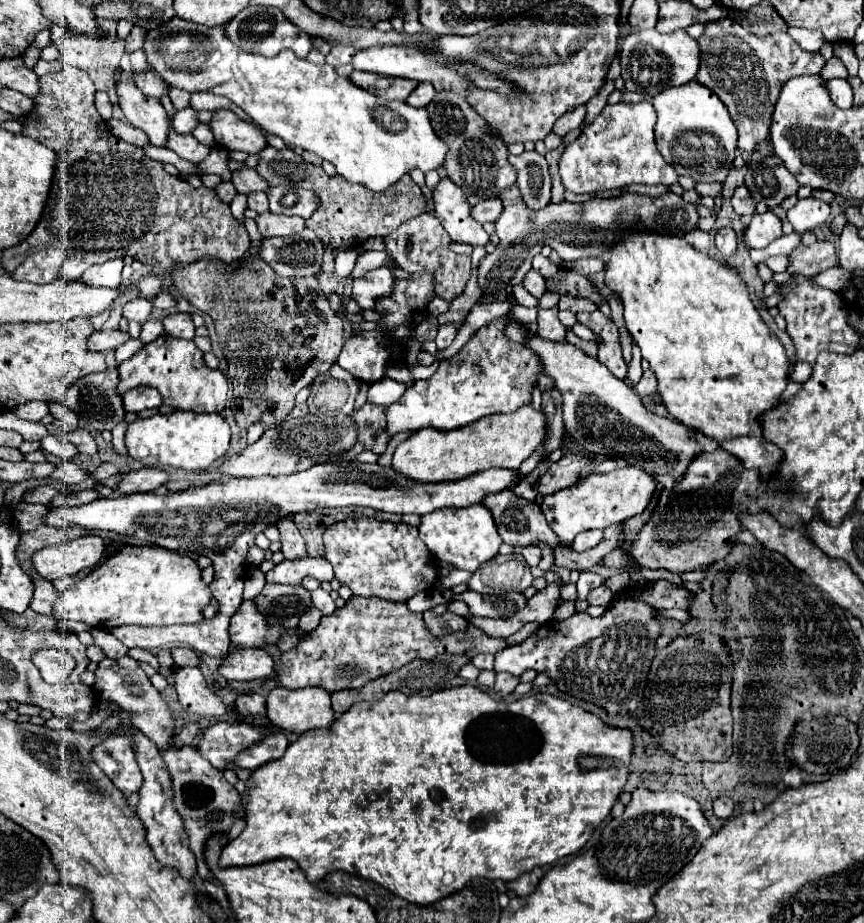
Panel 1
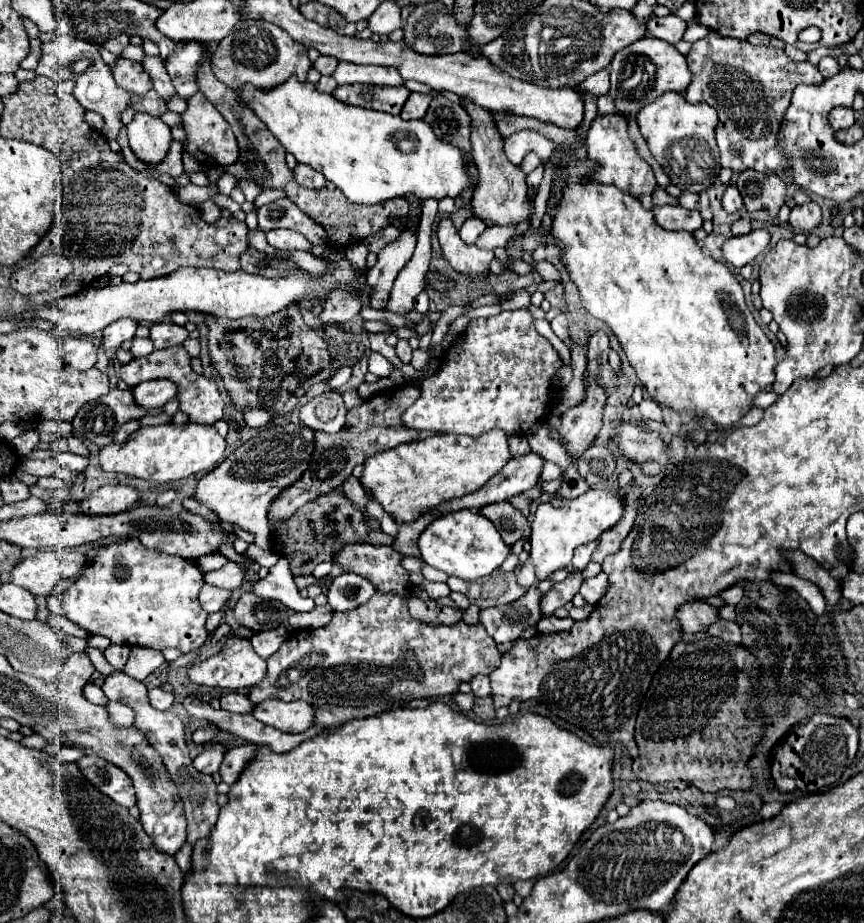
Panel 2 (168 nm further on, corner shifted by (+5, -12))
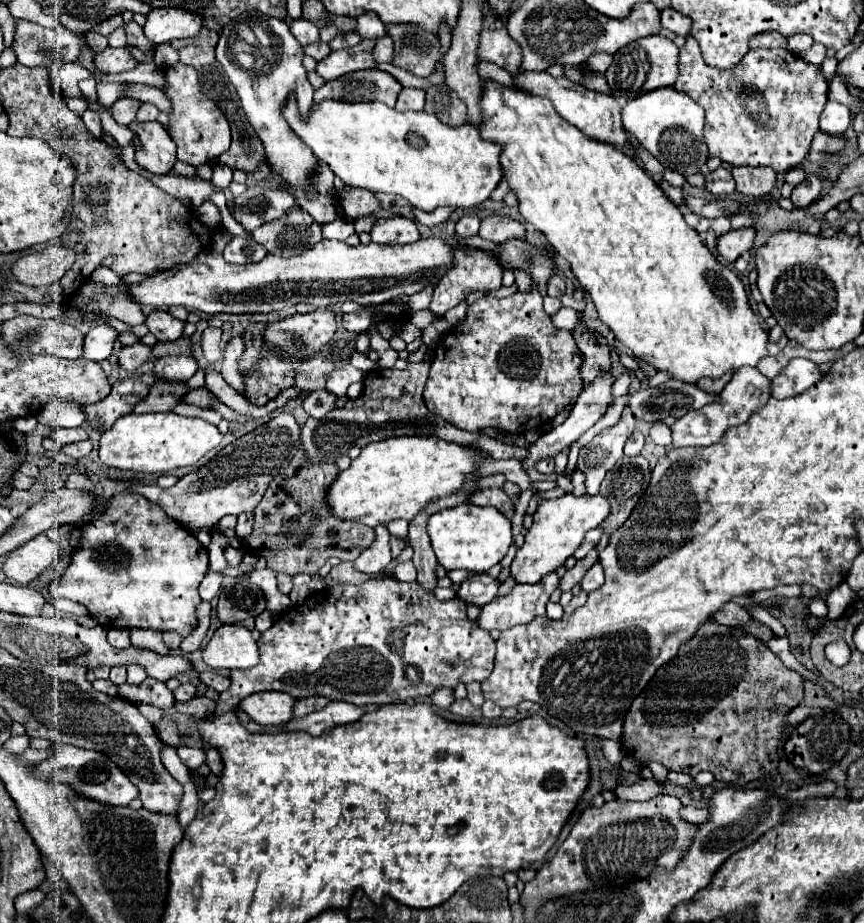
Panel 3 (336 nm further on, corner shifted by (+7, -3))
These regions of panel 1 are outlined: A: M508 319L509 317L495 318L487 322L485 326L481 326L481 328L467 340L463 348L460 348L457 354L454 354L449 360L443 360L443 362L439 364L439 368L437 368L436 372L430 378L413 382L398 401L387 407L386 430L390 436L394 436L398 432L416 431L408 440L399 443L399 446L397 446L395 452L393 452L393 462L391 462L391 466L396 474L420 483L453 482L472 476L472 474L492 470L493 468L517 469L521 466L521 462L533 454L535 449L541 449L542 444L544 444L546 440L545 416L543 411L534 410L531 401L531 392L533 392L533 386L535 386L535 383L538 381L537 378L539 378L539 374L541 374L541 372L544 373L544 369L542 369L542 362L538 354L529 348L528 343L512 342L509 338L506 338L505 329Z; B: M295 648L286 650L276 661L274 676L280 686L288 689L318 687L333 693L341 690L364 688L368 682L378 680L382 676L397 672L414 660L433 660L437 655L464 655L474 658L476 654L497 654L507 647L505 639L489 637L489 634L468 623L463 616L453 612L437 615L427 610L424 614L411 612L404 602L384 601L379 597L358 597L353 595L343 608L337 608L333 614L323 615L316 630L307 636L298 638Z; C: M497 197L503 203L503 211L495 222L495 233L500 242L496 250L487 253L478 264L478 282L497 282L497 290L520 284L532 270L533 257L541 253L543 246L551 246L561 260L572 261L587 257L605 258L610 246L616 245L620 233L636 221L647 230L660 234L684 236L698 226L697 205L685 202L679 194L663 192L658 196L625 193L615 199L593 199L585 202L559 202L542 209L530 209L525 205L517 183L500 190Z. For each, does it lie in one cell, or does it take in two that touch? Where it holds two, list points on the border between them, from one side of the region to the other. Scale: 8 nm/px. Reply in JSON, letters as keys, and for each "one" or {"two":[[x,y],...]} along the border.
{"A":{"two":[[531,405],[487,415],[453,429],[437,430],[428,426],[416,431]]},"B":{"two":[[422,614],[428,629],[435,635],[462,630],[468,623]]},"C":"one"}

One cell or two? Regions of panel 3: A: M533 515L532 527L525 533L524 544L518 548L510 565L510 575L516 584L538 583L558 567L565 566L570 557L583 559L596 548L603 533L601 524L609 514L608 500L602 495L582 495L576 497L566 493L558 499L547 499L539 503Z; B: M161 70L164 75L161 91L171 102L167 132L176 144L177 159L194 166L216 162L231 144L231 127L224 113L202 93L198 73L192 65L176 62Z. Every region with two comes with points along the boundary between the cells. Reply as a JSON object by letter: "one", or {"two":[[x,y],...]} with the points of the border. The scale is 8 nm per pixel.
{"A":{"two":[[601,527],[596,526],[585,533],[573,552],[574,555]]},"B":"one"}

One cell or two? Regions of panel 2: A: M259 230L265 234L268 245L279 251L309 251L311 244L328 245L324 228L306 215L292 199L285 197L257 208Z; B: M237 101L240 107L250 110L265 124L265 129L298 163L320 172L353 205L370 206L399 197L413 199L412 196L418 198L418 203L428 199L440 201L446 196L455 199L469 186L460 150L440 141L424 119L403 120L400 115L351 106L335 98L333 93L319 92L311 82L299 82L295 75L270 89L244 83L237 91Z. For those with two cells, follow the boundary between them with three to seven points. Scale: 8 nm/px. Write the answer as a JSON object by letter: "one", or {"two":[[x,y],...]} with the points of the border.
{"A":{"two":[[263,231],[273,228],[293,229],[301,233],[311,243]]},"B":"one"}

